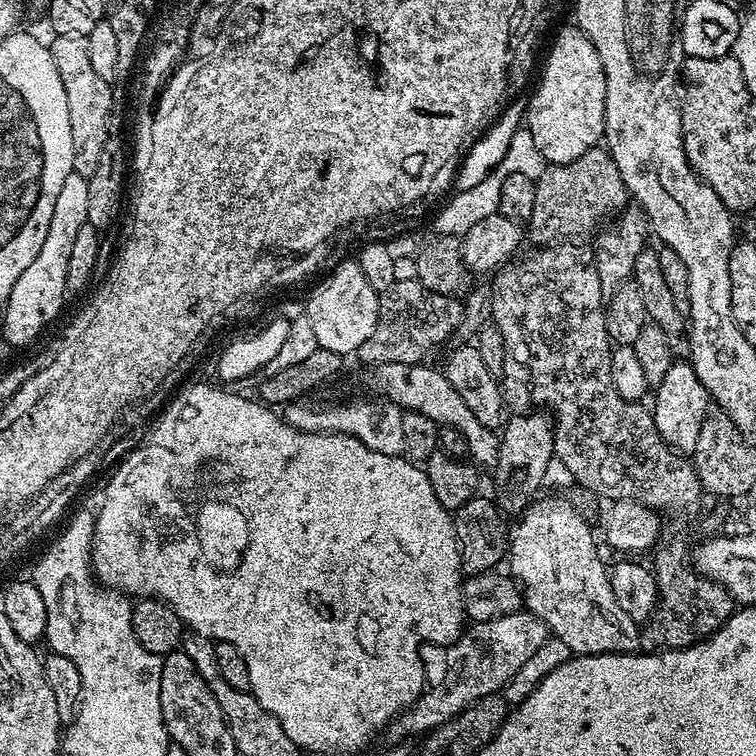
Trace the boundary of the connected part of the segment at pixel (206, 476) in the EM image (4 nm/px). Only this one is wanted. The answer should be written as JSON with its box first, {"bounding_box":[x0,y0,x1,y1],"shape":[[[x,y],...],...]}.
{"bounding_box":[92,384,466,753],"shape":[[[192,384],[192,385],[190,385],[190,386],[189,386],[189,388],[186,388],[186,386],[184,386],[184,387],[181,387],[181,388],[180,388],[180,389],[179,389],[179,391],[177,391],[177,392],[176,392],[176,393],[175,393],[175,395],[173,395],[173,396],[172,396],[172,397],[171,397],[171,399],[169,399],[169,400],[168,400],[168,401],[167,401],[167,404],[166,404],[166,407],[165,407],[165,408],[164,408],[164,409],[163,409],[163,411],[161,411],[161,412],[160,412],[160,413],[159,413],[159,416],[158,416],[158,419],[159,419],[159,418],[160,418],[160,421],[158,421],[158,422],[157,422],[157,424],[156,424],[156,429],[154,429],[154,430],[153,430],[153,432],[152,432],[152,441],[150,441],[150,442],[149,442],[149,444],[144,444],[144,445],[142,445],[142,446],[141,446],[141,448],[136,448],[136,449],[134,449],[134,450],[133,450],[133,452],[132,452],[132,453],[130,453],[130,454],[129,454],[129,456],[128,456],[128,457],[126,457],[126,458],[125,458],[125,460],[124,460],[124,461],[122,461],[122,462],[121,462],[121,464],[120,464],[120,465],[118,465],[118,466],[117,466],[117,468],[116,468],[116,473],[114,473],[114,474],[113,474],[113,476],[112,476],[112,477],[110,477],[110,478],[109,478],[109,480],[108,480],[108,485],[106,485],[106,486],[105,486],[105,488],[104,488],[104,501],[102,501],[102,502],[101,502],[101,504],[100,504],[100,512],[99,512],[99,511],[97,511],[97,512],[96,512],[96,513],[95,513],[95,517],[96,517],[96,529],[95,529],[95,530],[94,530],[94,538],[93,538],[93,539],[92,539],[92,570],[93,570],[93,572],[95,572],[95,574],[96,574],[96,579],[97,579],[97,581],[99,581],[99,583],[101,583],[101,584],[103,584],[103,585],[104,585],[104,587],[105,587],[105,588],[114,588],[114,589],[117,589],[117,590],[119,590],[119,591],[121,591],[121,592],[123,592],[123,593],[125,593],[125,594],[127,594],[127,595],[128,595],[128,596],[129,596],[129,597],[132,597],[132,598],[152,598],[152,597],[155,597],[155,599],[157,599],[157,600],[164,600],[164,601],[166,601],[166,603],[167,603],[167,604],[169,604],[169,605],[170,605],[170,607],[172,607],[172,608],[173,608],[173,609],[174,609],[174,610],[175,610],[175,612],[177,612],[177,614],[178,614],[178,615],[179,615],[179,616],[180,616],[180,619],[181,619],[181,620],[183,620],[183,621],[184,621],[184,623],[185,623],[185,625],[187,625],[187,627],[188,627],[188,628],[189,628],[189,629],[191,629],[191,631],[194,631],[194,632],[197,632],[197,633],[198,633],[198,634],[206,634],[206,635],[207,635],[207,636],[208,636],[208,637],[210,637],[210,639],[211,639],[211,640],[215,640],[215,641],[217,641],[217,642],[223,642],[223,643],[225,643],[225,644],[233,644],[233,646],[234,646],[234,647],[236,647],[236,649],[237,649],[237,650],[238,650],[238,654],[242,654],[242,658],[246,658],[246,666],[247,666],[247,667],[248,667],[248,669],[249,669],[249,670],[250,670],[250,691],[251,691],[251,693],[252,693],[252,696],[253,696],[253,697],[254,697],[254,698],[258,698],[258,702],[259,702],[259,703],[260,703],[260,705],[261,705],[261,706],[262,706],[262,707],[264,707],[264,709],[265,709],[265,710],[267,710],[267,712],[269,712],[269,713],[270,713],[270,714],[274,714],[274,715],[275,715],[275,716],[276,716],[276,717],[277,717],[277,718],[278,718],[278,722],[282,722],[282,730],[283,730],[283,731],[284,731],[284,733],[286,733],[286,735],[287,735],[287,736],[288,736],[288,737],[289,737],[289,738],[290,738],[290,739],[292,739],[292,741],[294,741],[294,743],[296,743],[296,746],[297,746],[297,748],[299,748],[299,749],[301,749],[301,750],[303,750],[303,751],[304,751],[304,752],[305,752],[305,753],[308,753],[308,752],[356,752],[356,751],[358,751],[358,750],[359,750],[359,748],[364,748],[364,747],[366,747],[366,746],[367,746],[367,744],[368,744],[368,743],[370,743],[370,742],[371,742],[371,740],[372,740],[372,739],[374,739],[374,738],[375,738],[375,736],[376,736],[376,735],[378,735],[378,734],[379,734],[379,732],[380,732],[380,735],[381,735],[381,733],[383,733],[383,732],[384,732],[384,731],[385,731],[385,729],[387,729],[387,727],[388,727],[388,723],[390,723],[390,722],[391,722],[391,720],[393,720],[393,718],[395,718],[395,716],[399,716],[399,715],[400,715],[400,713],[401,713],[401,712],[403,712],[403,711],[404,711],[404,709],[405,709],[405,708],[409,708],[409,706],[411,706],[411,705],[412,705],[412,704],[413,704],[413,703],[414,703],[414,701],[415,701],[415,700],[416,700],[416,699],[418,699],[418,697],[420,697],[420,694],[421,694],[421,692],[423,692],[423,691],[424,691],[424,689],[425,689],[425,687],[426,687],[426,664],[423,664],[423,662],[422,662],[422,661],[420,661],[420,643],[422,643],[422,642],[423,642],[423,640],[425,640],[425,642],[426,642],[426,643],[428,643],[428,644],[440,644],[440,645],[439,645],[439,646],[447,646],[447,645],[449,645],[449,644],[451,644],[451,643],[453,643],[453,642],[455,642],[455,641],[457,641],[457,640],[459,640],[459,639],[460,639],[460,634],[461,634],[461,632],[463,632],[463,631],[465,631],[465,628],[466,628],[466,617],[465,617],[465,613],[464,613],[464,606],[463,606],[463,594],[462,594],[462,592],[461,592],[461,583],[462,583],[462,573],[461,573],[461,571],[460,571],[460,547],[459,547],[459,546],[458,546],[458,542],[457,542],[457,541],[456,541],[456,525],[455,525],[455,523],[454,523],[454,516],[453,516],[453,513],[452,513],[452,512],[451,512],[451,511],[449,511],[449,509],[446,509],[446,508],[444,508],[444,507],[443,507],[443,506],[442,506],[442,502],[438,502],[438,498],[434,498],[434,486],[430,486],[430,482],[429,482],[429,481],[428,481],[428,474],[427,474],[427,471],[425,471],[425,469],[424,469],[424,468],[423,468],[423,467],[420,467],[420,466],[417,466],[417,465],[416,465],[416,464],[415,464],[415,463],[413,463],[413,461],[411,461],[411,460],[409,460],[409,459],[407,459],[407,458],[405,458],[405,457],[404,457],[404,456],[391,456],[391,455],[390,455],[390,454],[378,454],[378,453],[377,453],[377,452],[375,452],[375,451],[374,451],[374,450],[370,450],[370,449],[369,449],[369,448],[367,448],[367,447],[366,447],[366,446],[362,446],[362,442],[358,442],[358,438],[350,438],[350,437],[349,437],[349,436],[347,436],[347,435],[346,435],[346,434],[342,434],[342,433],[341,433],[341,432],[307,432],[307,431],[306,431],[306,430],[294,430],[294,426],[290,426],[290,425],[289,425],[289,424],[288,424],[288,423],[286,423],[286,421],[285,421],[285,420],[284,420],[284,418],[283,418],[283,415],[281,415],[281,413],[280,413],[280,412],[279,412],[279,411],[276,411],[276,410],[273,410],[273,409],[272,409],[272,408],[271,408],[271,407],[269,407],[269,405],[267,405],[267,404],[265,404],[265,403],[263,403],[263,402],[261,402],[261,401],[260,401],[260,400],[259,400],[259,399],[256,399],[256,398],[253,398],[253,400],[248,400],[248,399],[252,399],[252,398],[249,398],[249,397],[248,397],[248,396],[247,396],[247,395],[244,395],[244,394],[241,394],[241,393],[240,393],[240,392],[239,392],[239,391],[236,391],[236,390],[233,390],[233,392],[227,392],[227,390],[229,390],[229,389],[228,389],[228,388],[227,388],[227,387],[224,387],[224,386],[219,386],[219,387],[220,387],[220,388],[215,388],[215,386],[214,386],[214,385],[212,385],[212,384]]]}

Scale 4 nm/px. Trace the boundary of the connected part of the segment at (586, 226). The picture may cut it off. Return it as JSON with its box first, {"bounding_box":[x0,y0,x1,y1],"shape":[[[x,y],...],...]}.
{"bounding_box":[526,146,630,246],"shape":[[[604,146],[591,148],[582,154],[582,158],[574,158],[574,162],[548,164],[535,181],[534,210],[526,222],[526,236],[536,246],[584,238],[580,236],[591,237],[617,209],[627,205],[630,200],[622,174],[618,166],[614,166],[614,158]]]}

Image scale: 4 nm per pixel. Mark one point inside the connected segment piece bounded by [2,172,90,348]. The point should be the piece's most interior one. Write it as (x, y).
(38, 296)

